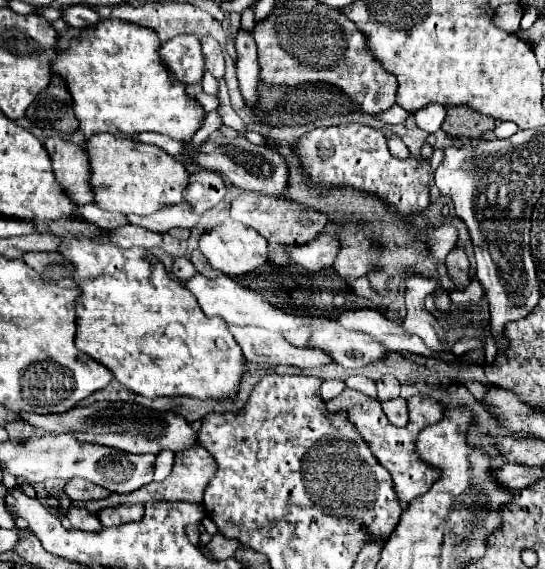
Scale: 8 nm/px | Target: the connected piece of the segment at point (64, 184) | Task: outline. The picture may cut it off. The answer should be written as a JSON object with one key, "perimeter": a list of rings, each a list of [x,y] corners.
{"perimeter":[[[47,139],[45,149],[53,163],[53,173],[65,195],[75,205],[93,203],[89,187],[89,159],[81,145],[65,139]]]}

